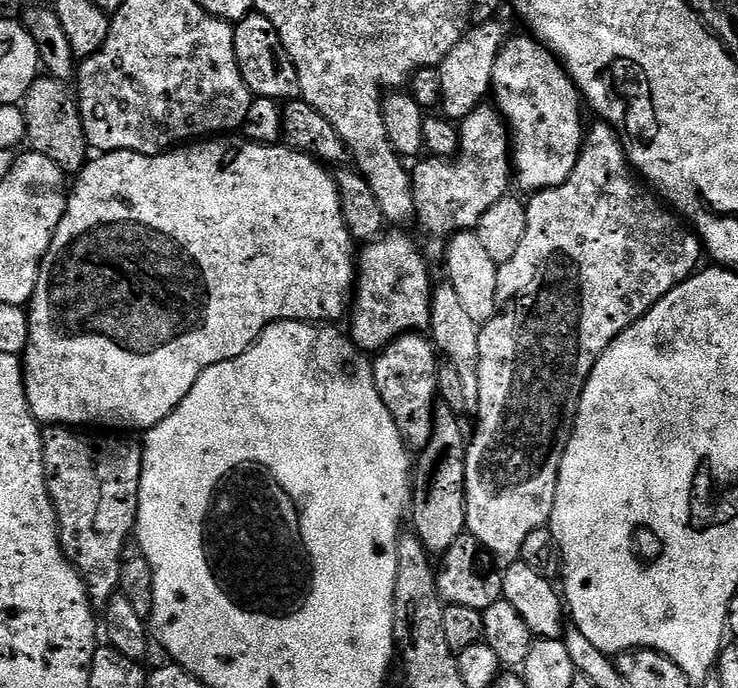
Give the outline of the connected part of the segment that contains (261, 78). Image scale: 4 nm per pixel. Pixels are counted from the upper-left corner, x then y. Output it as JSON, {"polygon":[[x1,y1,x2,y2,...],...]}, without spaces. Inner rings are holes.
{"polygon":[[249,14,245,20,235,25,235,29,234,54,238,62,238,70,253,97,265,96,281,102,299,97,298,70,290,54,286,54,286,46,282,46,282,38,278,38,270,18,259,14]]}

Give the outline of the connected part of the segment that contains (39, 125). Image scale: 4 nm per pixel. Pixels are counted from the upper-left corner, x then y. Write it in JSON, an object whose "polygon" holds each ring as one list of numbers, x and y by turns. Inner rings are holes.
{"polygon":[[44,74,35,80,24,95,22,107,26,118,26,144,31,151,46,154,65,174,79,174,90,159,88,139,80,117,77,97,68,93,69,85]]}

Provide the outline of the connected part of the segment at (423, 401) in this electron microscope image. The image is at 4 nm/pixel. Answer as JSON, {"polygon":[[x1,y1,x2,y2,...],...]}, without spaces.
{"polygon":[[409,334,400,336,393,344,375,353,373,364,370,364,372,379,376,382,376,389,394,422,398,426,400,435,409,446,423,446,427,444,432,433,432,410,438,400,436,391,436,370,438,367,438,353,429,337,424,334]]}

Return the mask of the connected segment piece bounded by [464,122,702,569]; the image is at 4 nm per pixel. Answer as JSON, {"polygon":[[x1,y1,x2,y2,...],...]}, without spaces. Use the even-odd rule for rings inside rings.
{"polygon":[[596,122,596,125,591,129,587,129,586,135,582,141,580,157,574,166,574,170,570,174,570,178,566,178,566,182,562,182,562,186,554,186,553,188,544,188,540,192,531,193,530,199,526,204,526,238,522,238,522,242,518,246,518,250,514,253,514,258,510,258,510,262,499,265,500,273,498,274,498,294,496,295,496,317,490,323,483,325,480,329,480,337,478,338,478,402,474,409,476,415,476,433,471,433,468,453,466,454,466,532,475,538,482,545,485,552,492,555,493,560,501,569,509,568,510,565,517,563,522,554,522,542,526,542,526,538,533,530,545,527,552,519,552,511,554,510,554,498,556,497,556,487,558,486,558,470,562,462,562,454,566,450,568,440,572,436,572,424,576,421,576,411,580,405,580,395,586,386,586,382,590,378,590,374,594,370,594,366,598,362,598,358,602,358,602,354,606,350,606,346,610,346,610,342,614,342,614,338,618,338,618,334,622,334,634,322,642,319,652,307,667,294,670,289,676,284,687,280,693,272,701,267,700,256,702,257,702,241,695,231,671,207,665,206,658,199,655,191,649,190,638,179,637,173,634,171,631,164,628,162,628,156,624,152,624,147,619,136,616,135,616,129,609,124]]}

